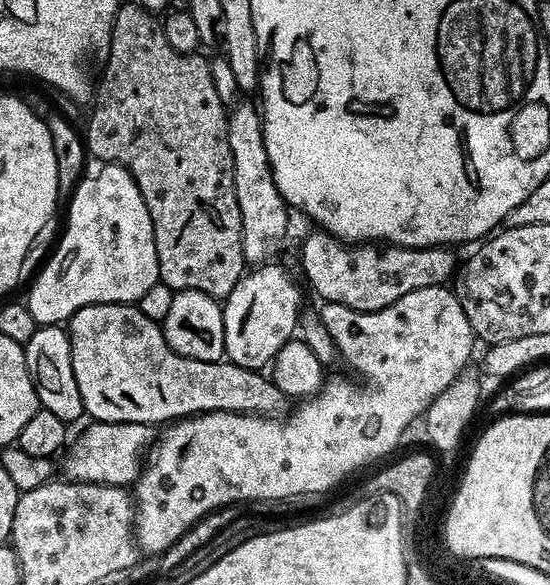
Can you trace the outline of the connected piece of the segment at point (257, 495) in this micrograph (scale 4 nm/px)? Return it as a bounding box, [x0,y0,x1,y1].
[133,285,477,554]

